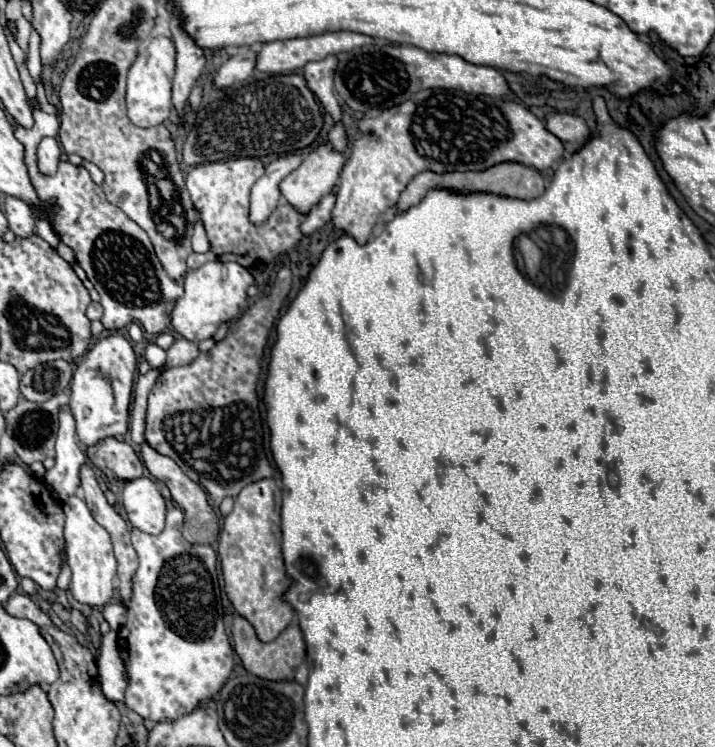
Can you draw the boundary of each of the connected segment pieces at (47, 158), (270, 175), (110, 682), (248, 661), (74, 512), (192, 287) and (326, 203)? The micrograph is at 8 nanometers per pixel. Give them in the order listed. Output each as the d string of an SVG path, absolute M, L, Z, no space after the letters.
M44 138L38 146L38 166L42 174L56 174L60 162L60 144L56 138Z
M286 154L266 166L264 176L252 186L250 220L254 224L262 224L272 214L272 210L282 202L280 182L292 170L296 170L300 166L300 162L302 162L300 154Z
M108 632L102 638L100 656L98 656L98 680L102 694L110 702L124 702L124 692L128 686L124 662L116 648L116 632Z
M234 614L234 622L232 622L232 638L234 638L234 648L244 664L244 668L264 680L292 680L296 668L302 664L304 654L306 654L306 646L302 640L302 634L298 636L298 624L290 624L276 640L272 642L260 642L260 638L256 636L254 628L250 626L250 622L238 614Z
M70 496L64 502L64 514L66 514L66 526L64 526L66 558L68 558L68 566L72 570L70 592L80 604L86 604L92 608L104 606L110 602L110 598L114 594L114 578L116 578L116 558L112 552L110 536L92 518L86 502L78 496Z
M206 262L190 270L184 278L186 292L172 310L172 328L190 342L212 338L222 324L234 322L248 308L246 290L250 284L254 284L254 276L236 262Z
M336 188L332 194L326 194L308 214L306 222L302 222L302 232L304 234L312 234L316 232L318 228L322 228L328 220L330 220L330 212L334 208L334 200L336 200Z

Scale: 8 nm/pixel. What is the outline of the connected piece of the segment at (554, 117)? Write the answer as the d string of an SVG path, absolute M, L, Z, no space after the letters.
M566 112L550 114L546 118L546 128L564 142L566 158L572 156L574 152L578 152L592 136L584 118L572 116L572 114L566 114Z

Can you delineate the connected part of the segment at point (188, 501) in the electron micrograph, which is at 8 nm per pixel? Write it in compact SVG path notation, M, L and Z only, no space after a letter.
M142 444L142 460L144 460L146 468L150 470L150 474L152 474L156 480L162 480L162 482L168 486L168 490L170 490L174 502L178 502L178 506L184 510L184 538L186 538L188 542L192 542L192 544L212 544L212 542L216 542L216 540L218 540L218 532L220 532L220 524L218 524L216 512L212 510L212 506L210 506L208 500L206 500L206 492L202 490L202 486L196 484L196 482L192 482L192 480L180 470L180 466L178 466L172 458L158 454L158 452L156 452L154 448L150 448L148 444Z

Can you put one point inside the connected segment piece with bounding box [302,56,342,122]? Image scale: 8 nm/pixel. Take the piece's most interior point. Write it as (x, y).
(321, 83)

